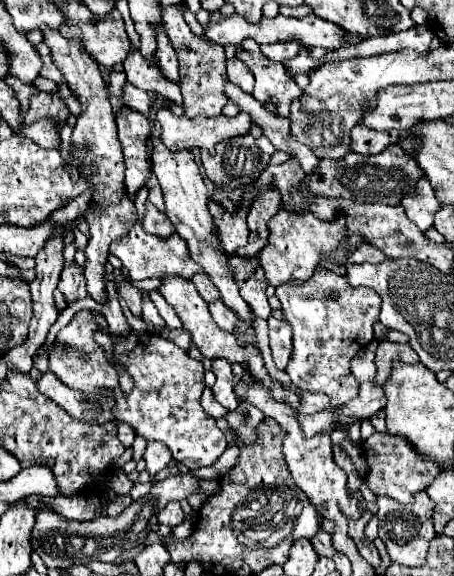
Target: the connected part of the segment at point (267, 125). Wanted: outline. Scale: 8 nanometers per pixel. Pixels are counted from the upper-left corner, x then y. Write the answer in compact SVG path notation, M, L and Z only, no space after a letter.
M225 79L225 95L229 97L229 101L233 101L239 107L239 111L245 111L245 113L249 113L253 117L253 121L263 129L265 137L279 151L287 151L289 149L285 145L285 139L289 137L289 119L267 111L253 95L247 95L241 87L237 87L229 79Z

